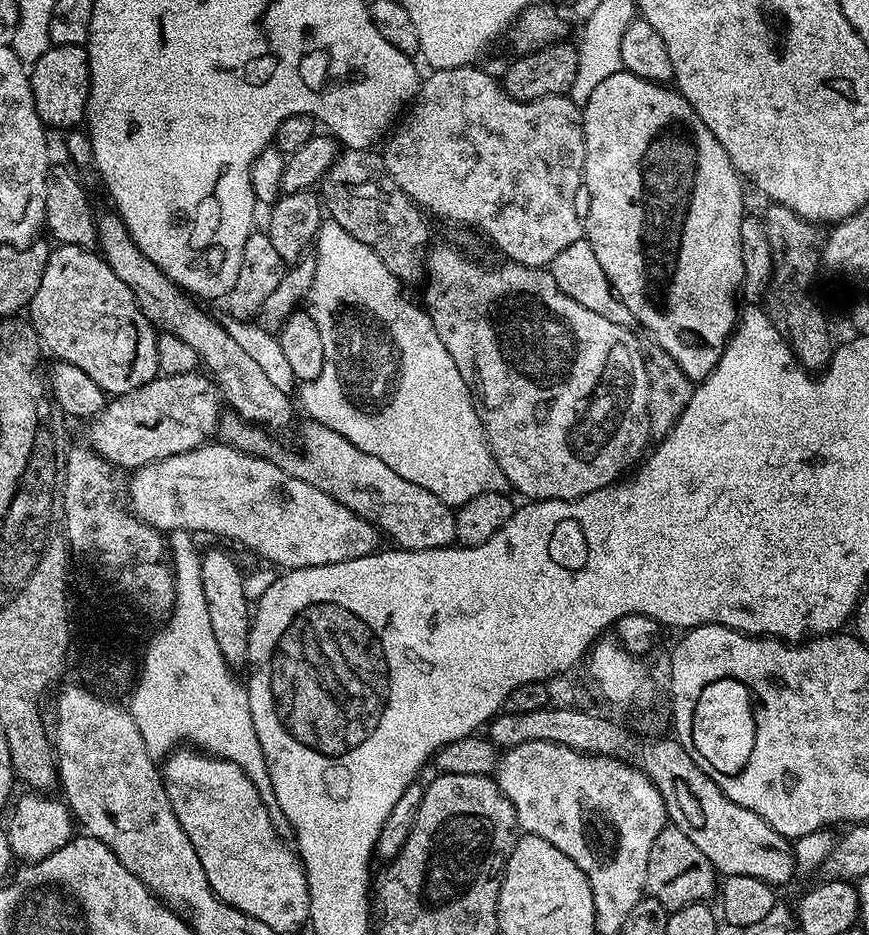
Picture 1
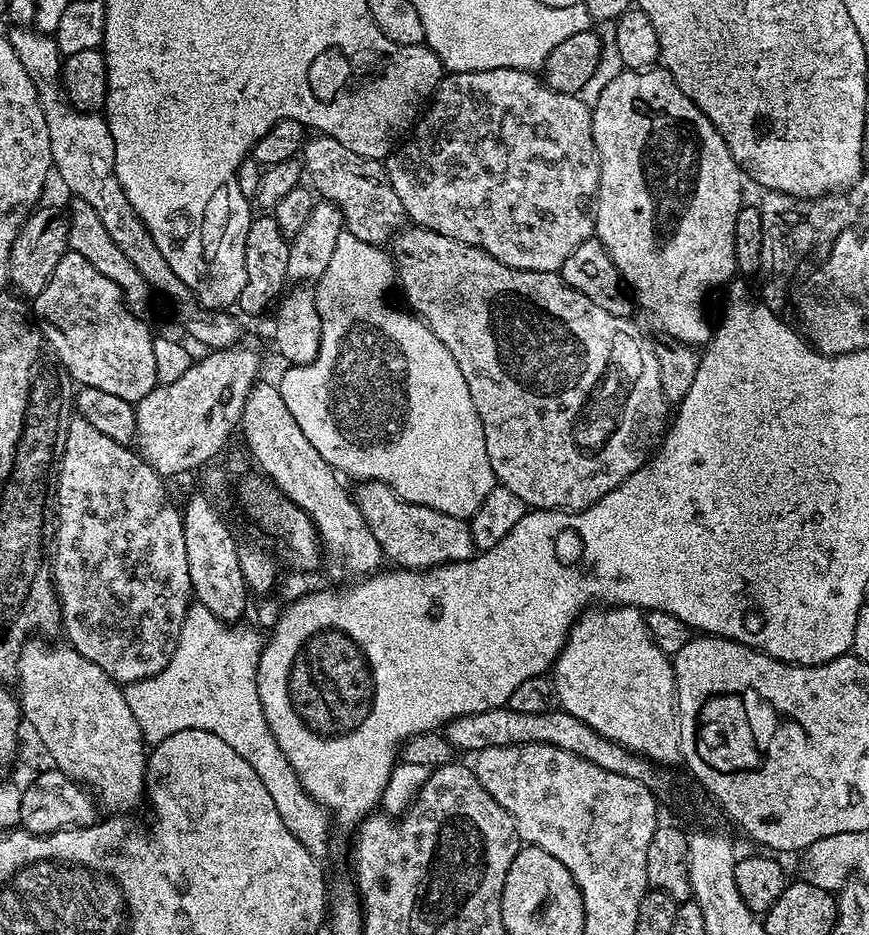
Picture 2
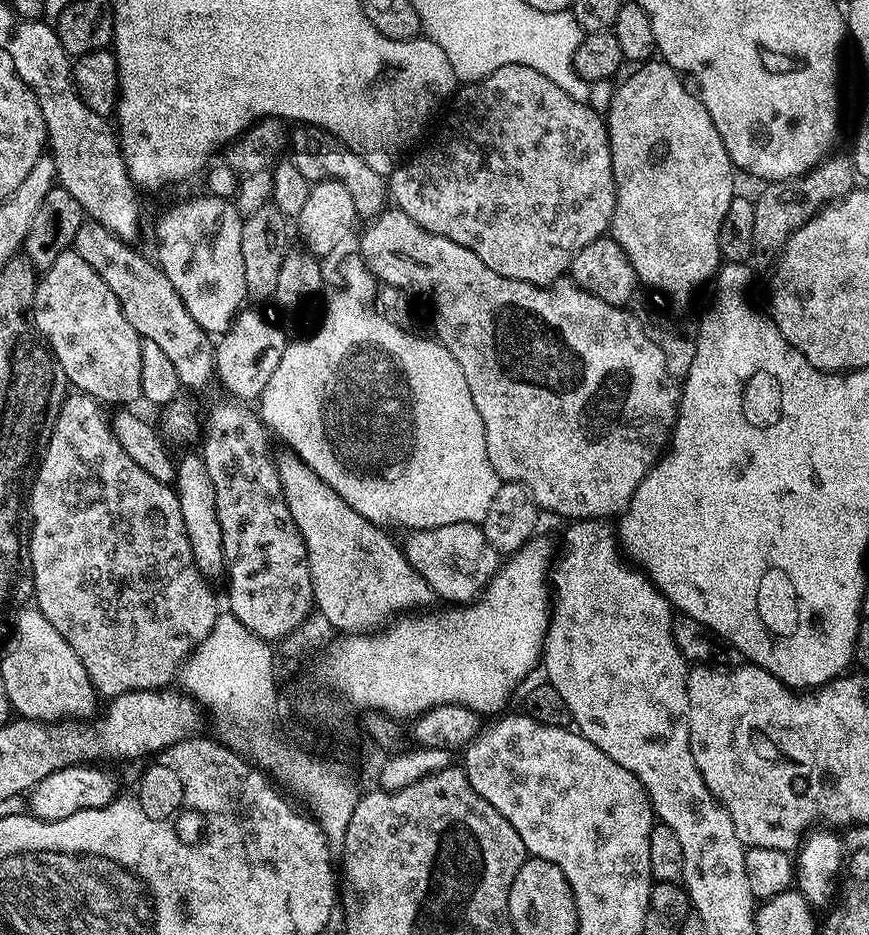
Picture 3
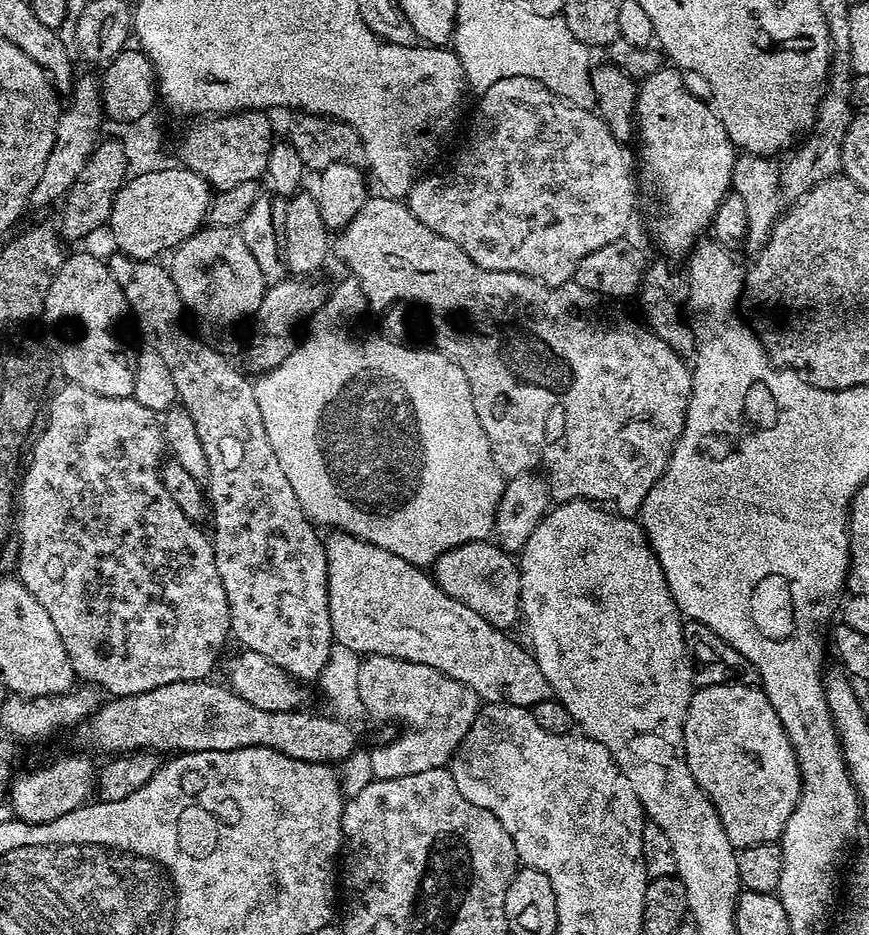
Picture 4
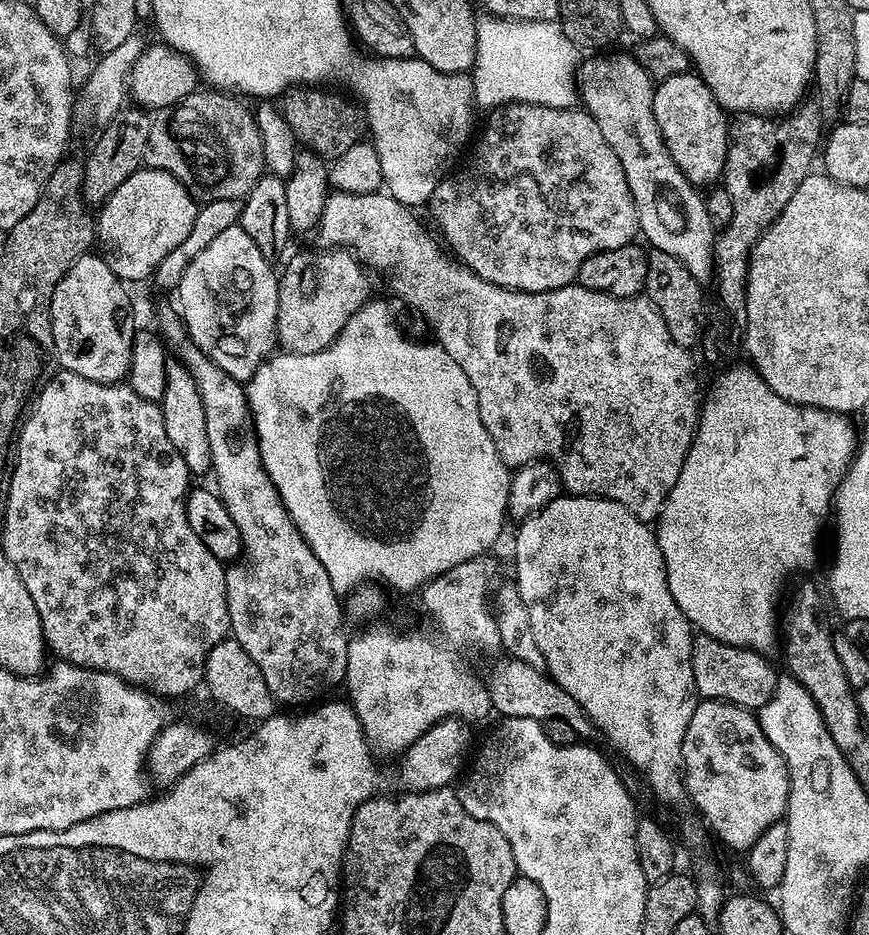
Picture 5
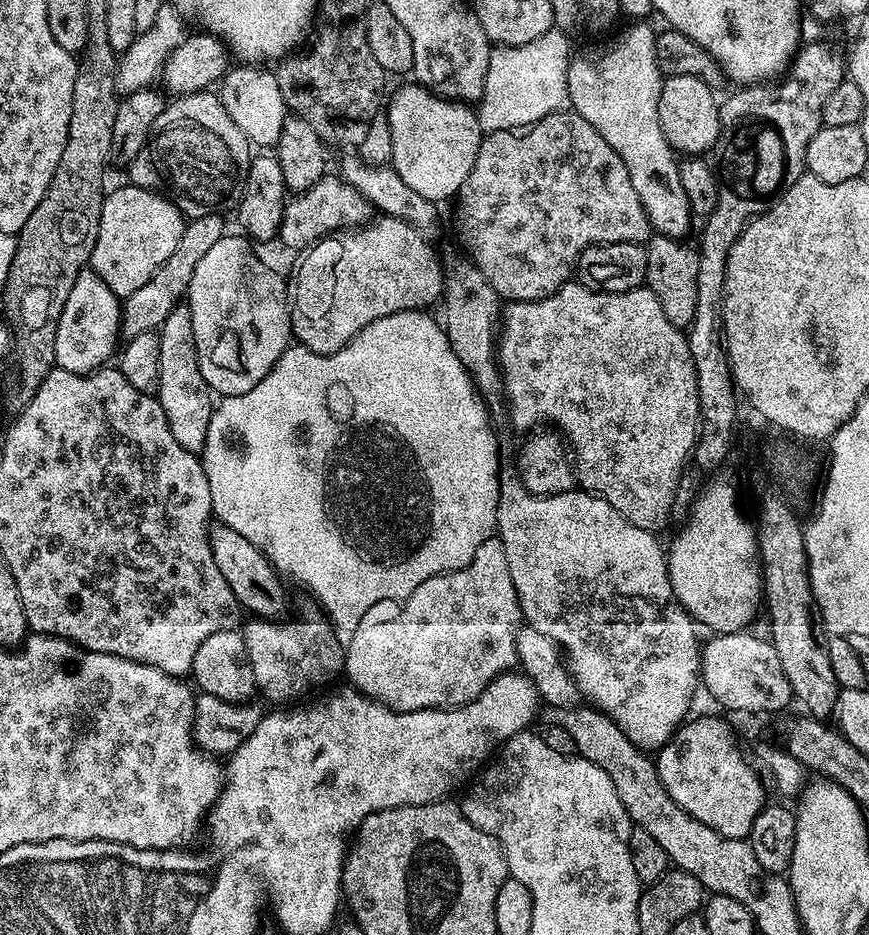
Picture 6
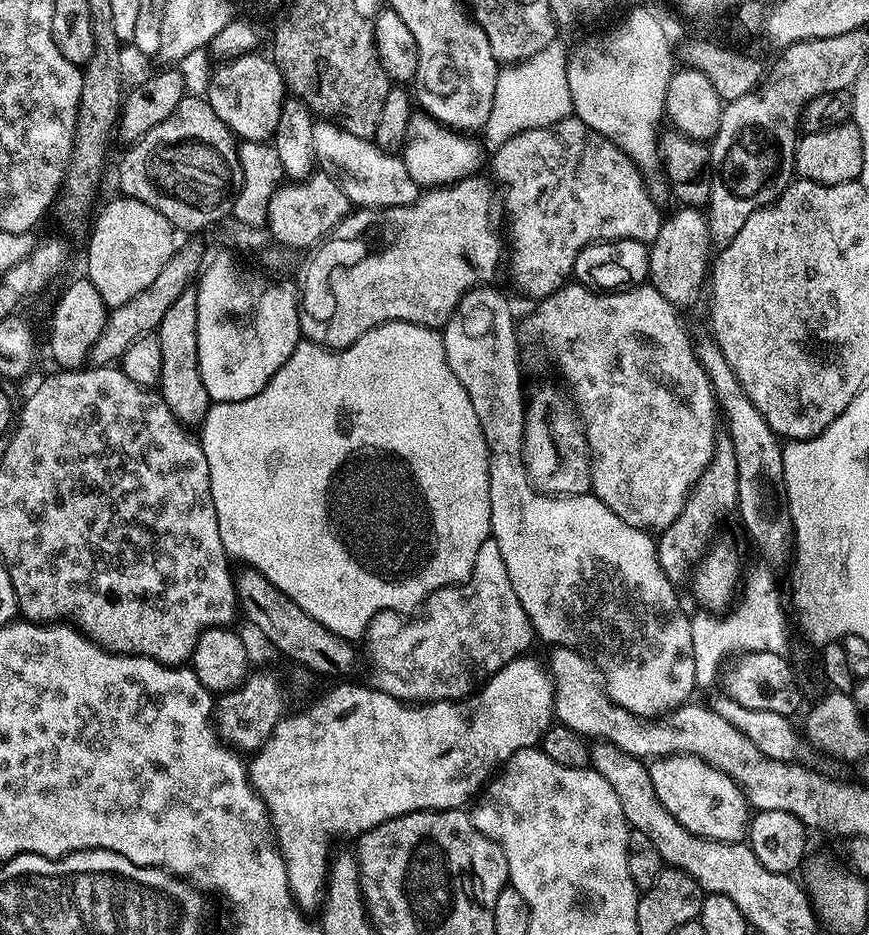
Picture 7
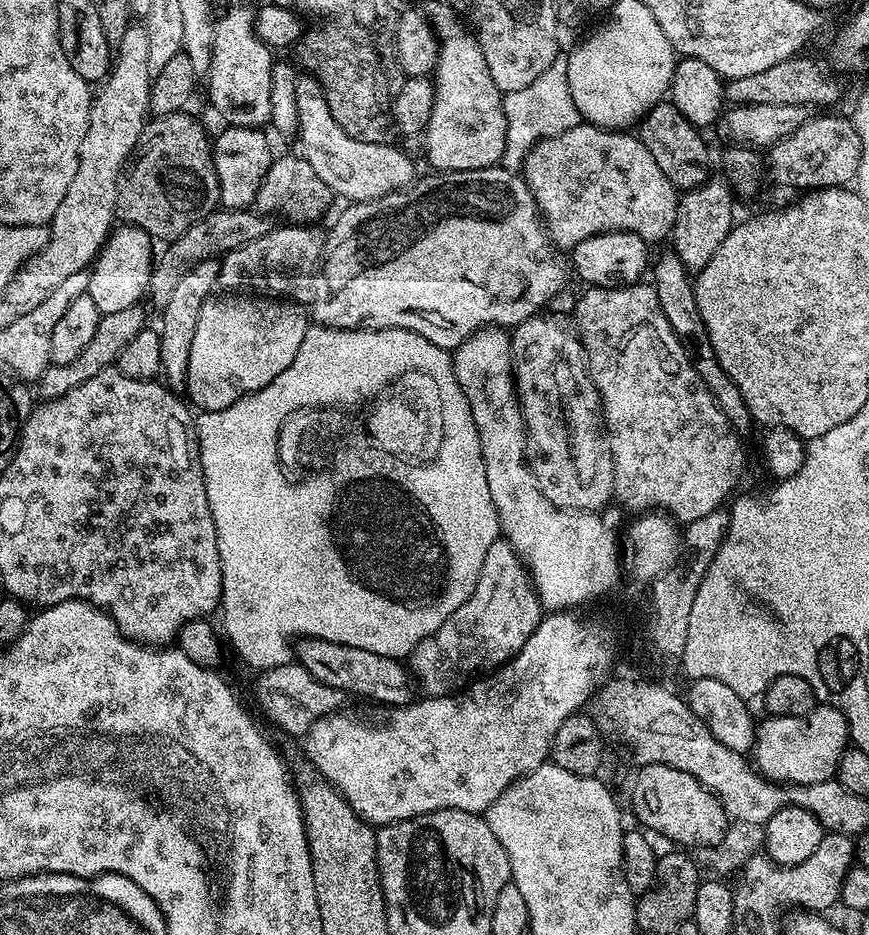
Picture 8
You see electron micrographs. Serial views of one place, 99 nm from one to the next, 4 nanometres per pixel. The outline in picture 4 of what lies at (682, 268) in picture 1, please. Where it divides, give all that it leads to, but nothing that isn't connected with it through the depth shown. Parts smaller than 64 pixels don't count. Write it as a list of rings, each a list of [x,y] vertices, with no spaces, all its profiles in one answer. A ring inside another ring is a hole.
[[[662,66],[654,74],[650,74],[645,80],[639,81],[636,90],[636,119],[634,121],[634,132],[640,136],[640,160],[638,156],[638,164],[644,167],[644,180],[648,184],[652,184],[654,191],[660,195],[660,217],[652,224],[652,236],[656,239],[656,244],[661,248],[663,255],[668,258],[672,256],[687,257],[688,253],[696,247],[698,238],[703,237],[709,231],[714,214],[718,210],[718,206],[722,202],[722,198],[732,187],[732,171],[734,170],[734,162],[736,161],[738,150],[730,142],[730,138],[726,134],[726,130],[722,126],[722,122],[718,118],[718,114],[713,110],[711,103],[707,99],[699,100],[690,89],[684,85],[685,77],[681,75],[675,67]]]

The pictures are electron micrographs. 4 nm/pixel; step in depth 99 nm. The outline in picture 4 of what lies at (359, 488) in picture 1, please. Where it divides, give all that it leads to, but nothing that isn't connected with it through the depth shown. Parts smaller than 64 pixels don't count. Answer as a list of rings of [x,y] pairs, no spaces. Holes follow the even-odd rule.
[[[491,539],[471,540],[446,550],[435,562],[434,579],[450,598],[470,606],[474,614],[482,614],[495,628],[512,630],[516,619],[521,619],[520,565]]]

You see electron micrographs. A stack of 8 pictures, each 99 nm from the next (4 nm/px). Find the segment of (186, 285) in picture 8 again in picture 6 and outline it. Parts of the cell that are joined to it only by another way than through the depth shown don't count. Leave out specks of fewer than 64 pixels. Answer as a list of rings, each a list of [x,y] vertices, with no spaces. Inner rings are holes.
[[[182,302],[170,310],[170,314],[166,314],[166,322],[162,322],[158,329],[158,386],[154,395],[166,414],[166,422],[170,422],[174,438],[178,438],[178,446],[197,454],[203,453],[214,407],[214,393],[206,378],[202,378],[202,370],[198,366],[194,322],[187,303]]]

